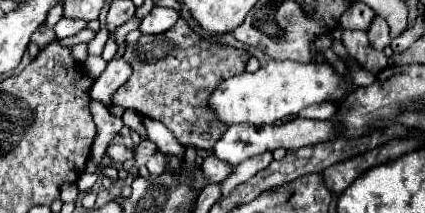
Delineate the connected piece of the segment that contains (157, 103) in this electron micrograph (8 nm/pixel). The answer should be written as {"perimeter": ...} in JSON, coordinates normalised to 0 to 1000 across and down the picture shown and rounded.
{"perimeter":[[[421,89],[412,127],[379,164],[332,164],[322,202],[294,211],[289,277],[308,296],[313,343],[299,390],[275,418],[266,484],[313,512],[336,549],[379,568],[426,681],[454,671],[464,700],[496,709],[496,690],[520,653],[525,615],[534,615],[534,587],[515,577],[515,559],[496,540],[487,465],[496,455],[496,427],[515,408],[515,390],[572,343],[586,268],[586,249],[572,268],[567,239],[464,174],[445,117]]]}

